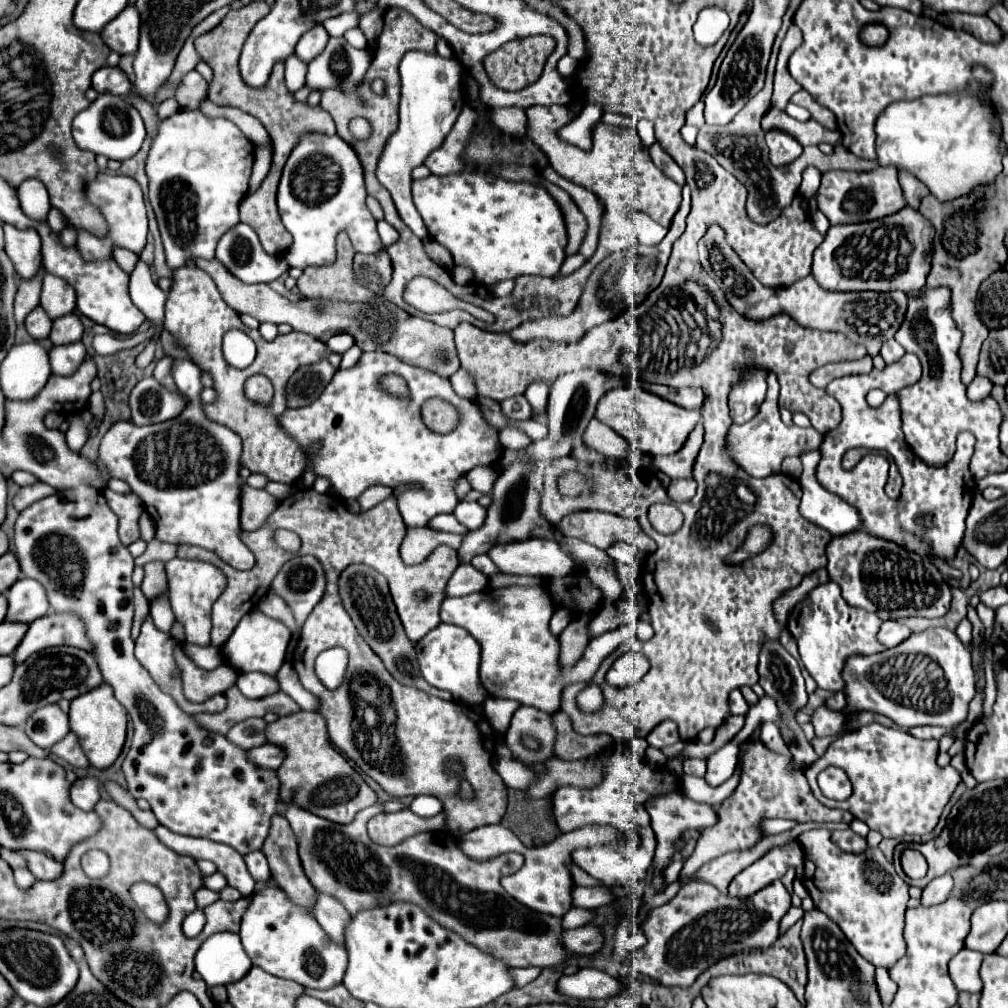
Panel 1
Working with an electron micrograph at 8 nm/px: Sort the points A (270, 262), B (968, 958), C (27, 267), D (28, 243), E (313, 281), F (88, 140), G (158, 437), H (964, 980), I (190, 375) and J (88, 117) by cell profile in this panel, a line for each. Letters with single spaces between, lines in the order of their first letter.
A
B H
C D
E
F J
G I

